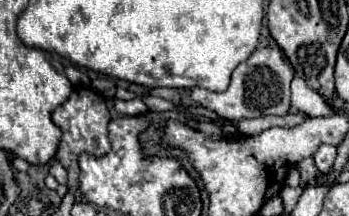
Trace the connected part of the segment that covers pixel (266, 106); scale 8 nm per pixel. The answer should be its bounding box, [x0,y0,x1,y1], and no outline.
[192,47,294,121]

